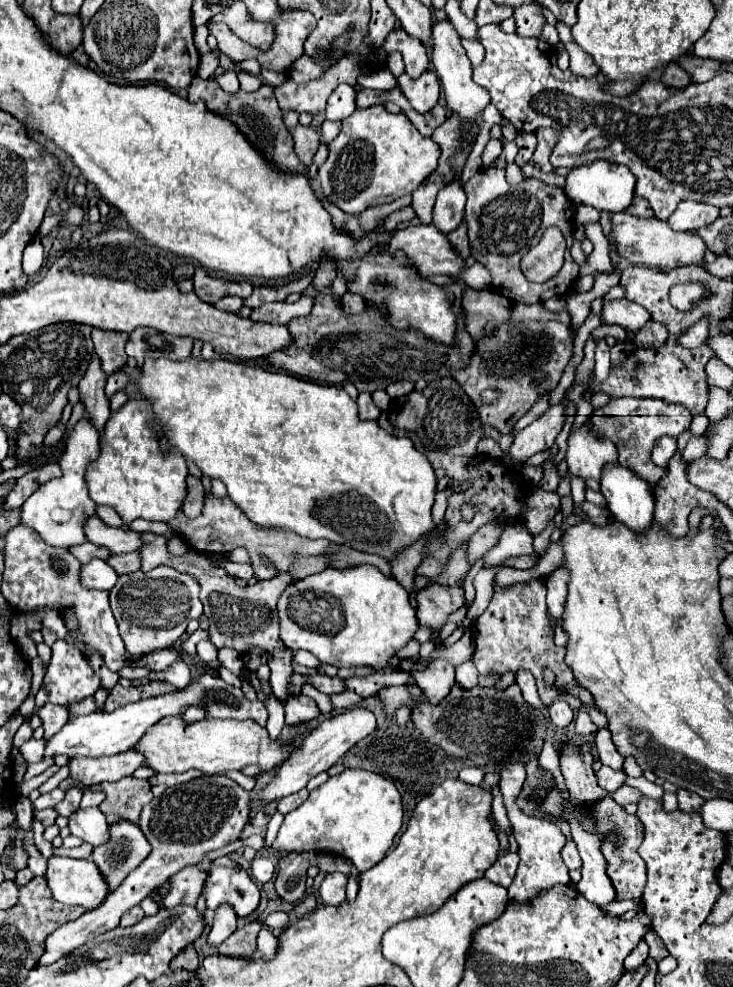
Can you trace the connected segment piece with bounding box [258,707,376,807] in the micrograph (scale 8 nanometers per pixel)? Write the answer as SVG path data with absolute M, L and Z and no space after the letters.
M354 707L354 709L348 709L340 715L334 715L330 719L326 719L324 723L320 723L306 739L304 743L298 747L298 751L294 751L278 769L278 773L274 775L274 779L260 789L258 793L258 799L264 805L276 801L276 799L282 799L282 797L288 797L300 789L306 787L308 779L312 779L314 775L326 771L328 767L332 767L346 751L348 747L354 747L360 739L364 739L364 735L370 735L372 733L372 727L376 727L376 717L364 709L364 707Z

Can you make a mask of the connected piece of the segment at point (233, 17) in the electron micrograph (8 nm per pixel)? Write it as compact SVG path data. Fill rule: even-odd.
M234 3L232 7L224 9L224 13L214 17L212 23L228 25L232 33L236 33L240 39L252 43L252 47L258 47L262 51L266 51L272 45L276 35L274 25L253 19L244 3Z

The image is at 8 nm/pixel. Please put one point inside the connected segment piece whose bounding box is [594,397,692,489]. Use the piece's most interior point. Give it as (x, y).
(633, 425)

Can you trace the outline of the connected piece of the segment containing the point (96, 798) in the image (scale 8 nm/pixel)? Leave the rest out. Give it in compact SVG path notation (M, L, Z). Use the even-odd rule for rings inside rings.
M86 789L84 795L82 795L82 803L80 803L80 807L82 807L82 809L98 807L102 801L104 801L104 793L102 793L102 791L90 791L90 789Z

